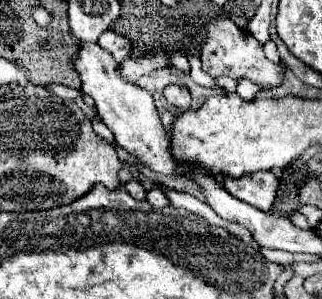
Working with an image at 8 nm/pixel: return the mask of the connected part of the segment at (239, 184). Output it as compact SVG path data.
M254 172L240 178L224 178L224 190L234 198L268 212L276 200L278 178L272 172Z

